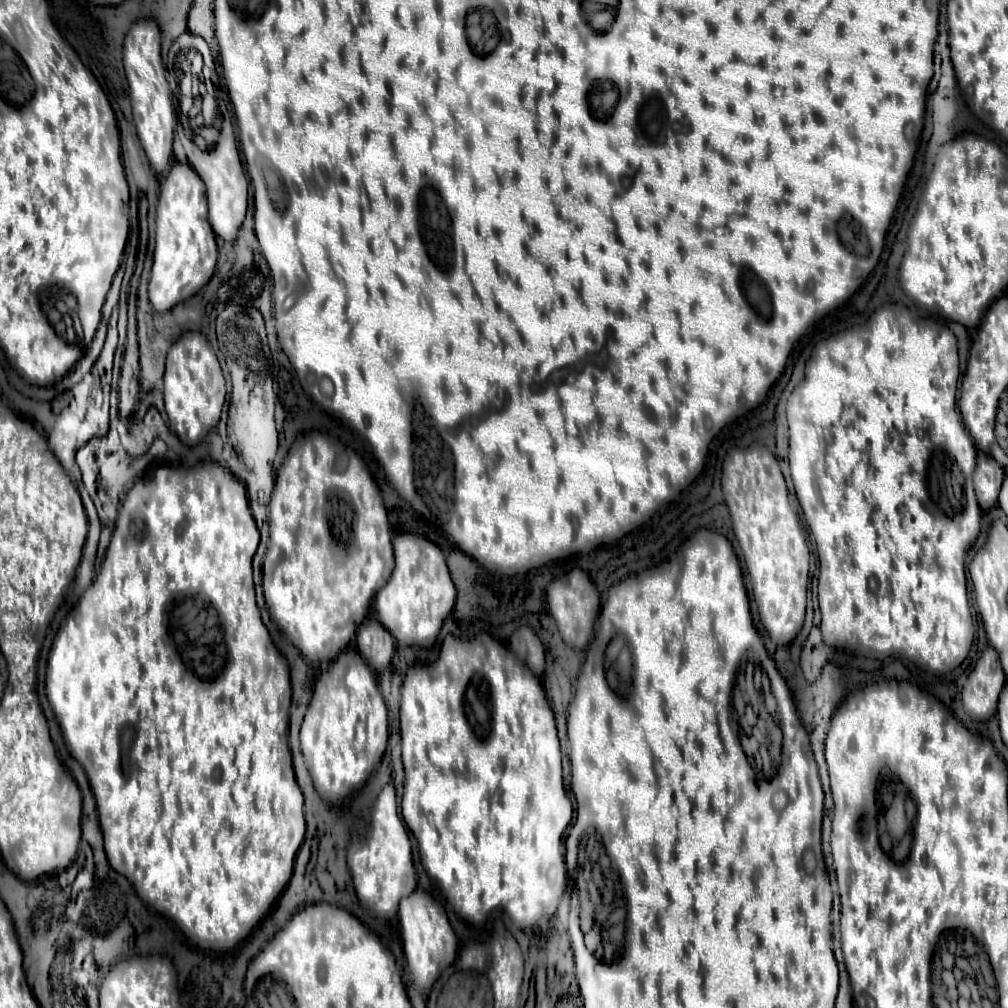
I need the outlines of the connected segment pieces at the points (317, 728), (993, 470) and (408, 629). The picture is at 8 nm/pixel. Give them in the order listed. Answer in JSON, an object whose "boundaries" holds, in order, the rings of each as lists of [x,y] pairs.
{"boundaries":[[[[349,647],[347,651],[341,651],[339,659],[333,659],[329,663],[329,667],[323,673],[319,673],[319,677],[315,681],[311,703],[305,713],[301,733],[299,733],[305,763],[313,777],[315,789],[321,793],[323,799],[337,803],[337,801],[343,801],[343,797],[347,797],[355,789],[365,785],[367,777],[377,767],[377,763],[381,761],[381,755],[385,751],[387,727],[389,727],[387,705],[383,703],[383,695],[379,691],[375,671],[371,671],[371,667],[367,667],[367,663],[363,663],[363,657],[353,647]]],[[[987,453],[977,455],[977,467],[973,475],[973,485],[981,509],[991,509],[997,503],[997,495],[1005,477],[1005,469]]],[[[397,533],[393,537],[395,569],[375,599],[377,619],[393,633],[401,645],[431,647],[439,635],[445,617],[455,605],[455,585],[451,581],[443,551],[429,539],[415,533]]]]}

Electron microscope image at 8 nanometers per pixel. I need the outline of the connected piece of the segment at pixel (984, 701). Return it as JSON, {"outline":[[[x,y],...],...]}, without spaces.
{"outline":[[[987,645],[961,691],[963,709],[967,715],[975,721],[987,721],[997,709],[997,699],[1005,679],[1007,677],[1003,675],[999,655],[995,655],[995,649]]]}

